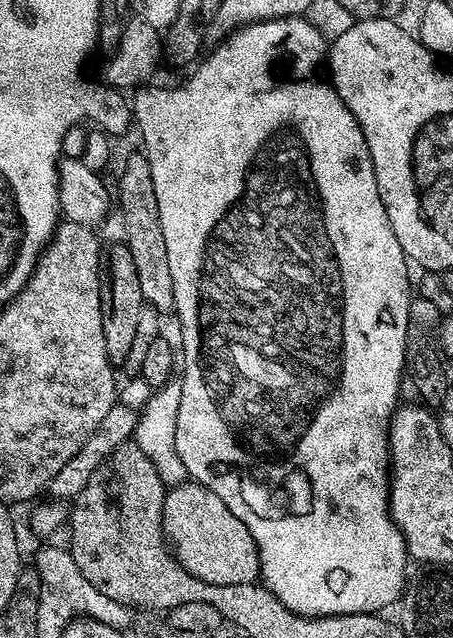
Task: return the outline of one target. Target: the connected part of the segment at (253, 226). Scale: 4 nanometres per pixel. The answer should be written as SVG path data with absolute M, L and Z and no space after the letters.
M296 16L294 18L274 18L268 22L251 22L247 26L240 26L238 30L227 35L226 39L218 43L219 46L203 63L200 61L194 67L195 71L191 74L187 86L179 86L176 90L143 90L139 88L134 91L135 102L133 101L133 122L143 133L142 153L146 154L149 160L149 168L153 176L153 192L157 194L157 212L161 216L161 228L165 236L165 252L169 252L169 276L173 276L173 296L175 297L174 313L179 314L179 334L183 337L183 350L181 346L181 408L177 408L177 456L181 456L181 464L185 464L188 475L194 481L199 482L205 488L217 492L249 528L249 536L253 536L255 547L259 553L259 573L262 585L285 604L295 614L304 614L306 618L324 618L325 616L337 616L338 614L374 614L383 612L386 606L391 606L394 602L400 601L401 595L405 590L403 582L403 569L409 563L407 553L407 542L403 538L403 532L395 526L395 521L391 519L391 484L389 481L389 442L385 437L385 427L389 419L397 409L399 398L399 381L405 378L405 363L407 360L407 329L409 328L409 304L413 297L411 282L407 279L407 266L409 259L403 253L401 244L397 244L397 236L393 236L393 224L389 222L387 209L381 200L381 192L377 192L377 176L373 172L373 160L369 156L369 148L363 139L361 128L345 108L345 104L337 96L335 87L323 82L314 74L311 69L315 65L322 63L325 58L325 39L313 24L307 21L306 17Z

